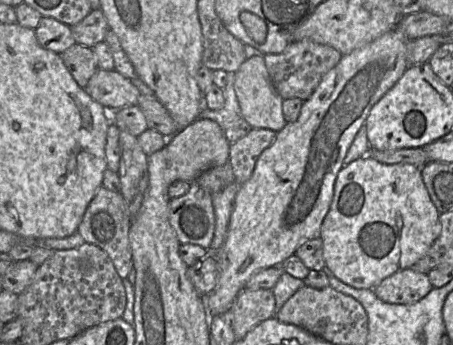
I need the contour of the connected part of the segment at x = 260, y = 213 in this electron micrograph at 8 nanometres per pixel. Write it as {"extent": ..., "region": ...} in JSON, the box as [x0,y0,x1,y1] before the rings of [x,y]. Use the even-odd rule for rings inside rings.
{"extent":[201,28,408,316],"region":[[[393,28],[349,54],[342,55],[339,62],[321,78],[311,96],[303,101],[298,118],[287,122],[277,132],[272,144],[258,157],[250,178],[239,185],[225,241],[217,253],[212,253],[218,263],[218,280],[211,293],[201,295],[209,316],[229,311],[256,271],[280,267],[285,259],[295,254],[303,241],[320,238],[321,225],[333,199],[335,180],[353,139],[365,123],[372,106],[408,67],[407,39],[397,28]]]}

